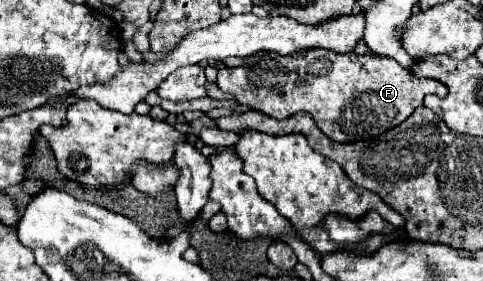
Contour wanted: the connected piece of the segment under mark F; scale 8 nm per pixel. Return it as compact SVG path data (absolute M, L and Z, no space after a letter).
M307 49L287 57L265 51L255 53L241 67L223 67L217 75L217 87L233 93L241 105L275 119L307 111L327 137L343 143L371 139L403 123L423 105L423 97L429 93L437 97L447 95L443 83L415 77L411 69L401 67L393 59L357 53L341 55L329 49Z

